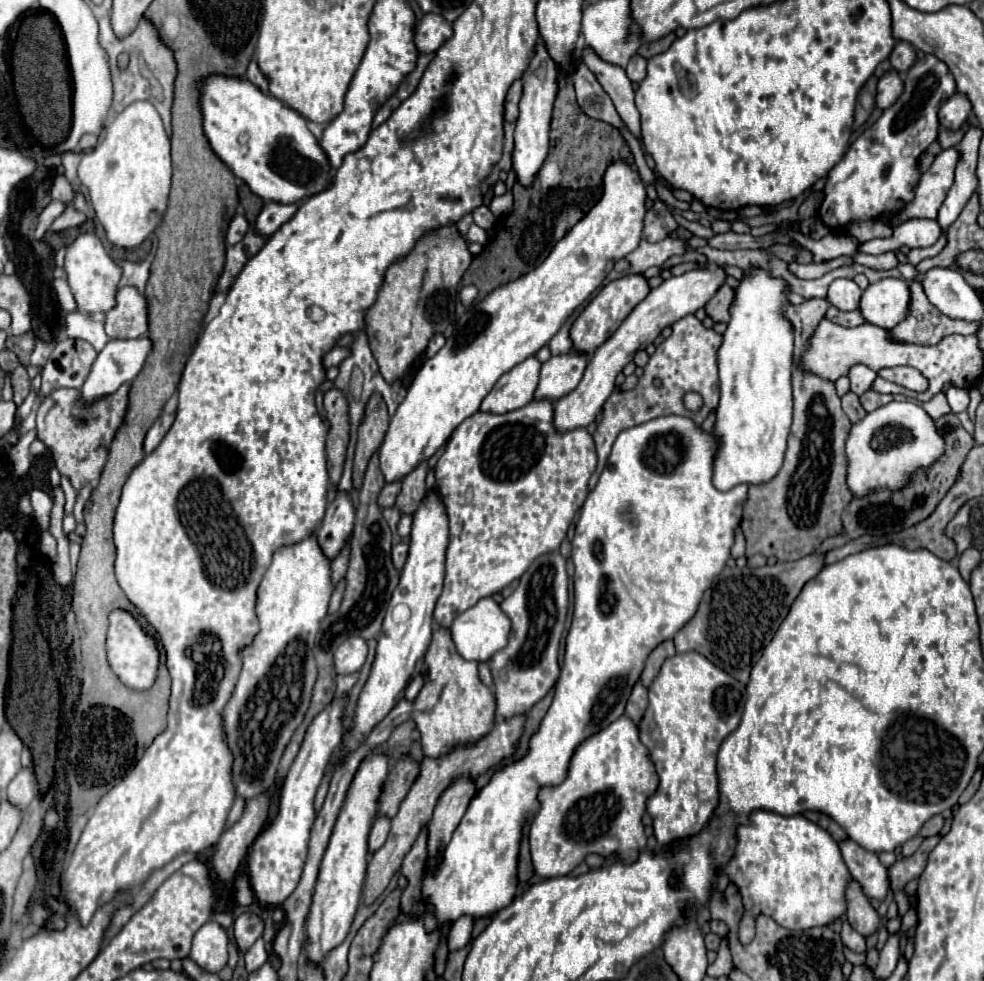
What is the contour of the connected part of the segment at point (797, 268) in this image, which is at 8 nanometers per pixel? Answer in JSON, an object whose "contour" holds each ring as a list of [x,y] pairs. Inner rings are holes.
{"contour":[[[841,256],[841,258],[835,258],[831,262],[823,262],[823,264],[799,264],[799,262],[791,262],[791,268],[789,272],[797,278],[803,278],[803,280],[811,280],[811,278],[821,278],[825,272],[833,270],[833,268],[839,268],[843,264],[851,264],[851,258],[847,256]]]}

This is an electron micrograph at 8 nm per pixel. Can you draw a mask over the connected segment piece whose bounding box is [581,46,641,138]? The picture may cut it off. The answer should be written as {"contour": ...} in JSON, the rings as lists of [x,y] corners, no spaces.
{"contour":[[[587,46],[581,52],[581,60],[587,68],[591,68],[595,78],[603,86],[603,90],[609,94],[609,98],[613,100],[613,104],[615,104],[621,120],[629,128],[629,132],[639,138],[641,136],[639,112],[637,112],[635,102],[633,102],[635,92],[633,92],[633,84],[627,78],[625,70],[617,64],[607,64],[605,60],[599,60],[599,56],[595,56],[595,52],[591,52],[591,48],[587,48]]]}

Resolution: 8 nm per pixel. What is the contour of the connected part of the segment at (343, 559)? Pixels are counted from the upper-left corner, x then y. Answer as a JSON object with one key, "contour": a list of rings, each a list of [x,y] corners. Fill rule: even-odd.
{"contour":[[[347,542],[347,546],[333,558],[333,564],[331,564],[331,568],[333,568],[333,584],[337,584],[337,582],[345,576],[345,572],[347,572],[347,552],[349,552],[349,542]]]}

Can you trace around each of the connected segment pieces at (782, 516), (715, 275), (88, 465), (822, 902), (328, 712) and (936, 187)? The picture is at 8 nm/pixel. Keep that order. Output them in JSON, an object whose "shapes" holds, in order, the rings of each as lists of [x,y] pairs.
{"shapes":[[[[795,368],[793,426],[785,464],[771,482],[751,486],[743,506],[741,530],[747,538],[747,556],[777,556],[779,562],[799,560],[827,536],[843,530],[841,512],[853,498],[847,488],[847,432],[851,432],[851,420],[841,408],[835,384]]],[[[705,266],[705,268],[689,270],[681,276],[671,276],[661,286],[653,288],[647,294],[647,298],[643,302],[639,302],[635,306],[635,310],[623,320],[623,324],[617,328],[617,332],[593,352],[577,388],[571,390],[567,396],[563,396],[563,400],[555,402],[557,430],[565,432],[565,430],[579,428],[579,426],[581,428],[589,426],[595,420],[597,412],[601,410],[603,402],[613,392],[617,374],[623,370],[625,364],[629,364],[633,360],[635,352],[645,350],[647,344],[651,344],[665,326],[671,326],[675,320],[683,318],[687,314],[695,314],[699,308],[703,308],[707,304],[707,300],[711,300],[711,296],[715,296],[715,292],[725,284],[725,280],[727,280],[727,272],[723,270],[723,266],[715,266],[715,268]]],[[[129,384],[119,388],[115,394],[97,400],[93,406],[79,404],[79,392],[73,388],[57,388],[51,396],[41,400],[37,408],[37,438],[51,450],[57,470],[69,476],[75,490],[101,476],[109,444],[125,416],[127,392]]],[[[753,810],[747,824],[735,830],[735,852],[723,864],[723,872],[737,886],[745,914],[739,942],[749,944],[755,936],[755,916],[771,916],[791,930],[825,926],[845,914],[845,886],[851,878],[839,844],[831,834],[805,816],[781,816],[769,810]]],[[[335,698],[309,726],[305,740],[299,748],[299,754],[285,776],[285,784],[281,788],[279,812],[275,820],[255,838],[255,842],[247,852],[247,872],[251,872],[251,888],[255,888],[255,900],[261,906],[269,908],[281,906],[297,888],[307,858],[309,832],[315,820],[313,798],[323,778],[331,752],[337,750],[337,746],[343,740],[341,722],[343,722],[343,702]]],[[[955,148],[943,150],[931,164],[927,172],[921,174],[917,186],[915,186],[915,196],[911,202],[905,202],[901,210],[891,218],[891,226],[899,226],[911,218],[927,218],[935,220],[937,212],[947,196],[947,190],[953,184],[953,172],[955,164],[959,160],[959,154]]]]}

